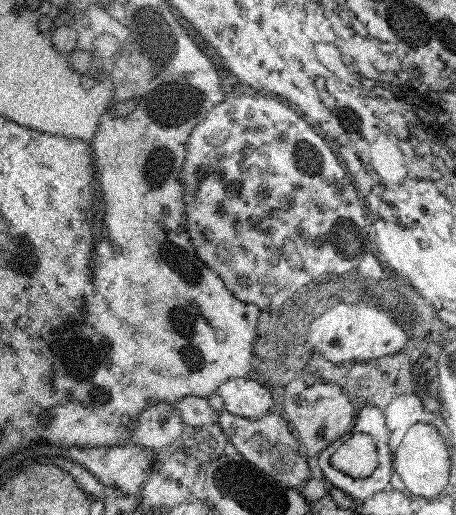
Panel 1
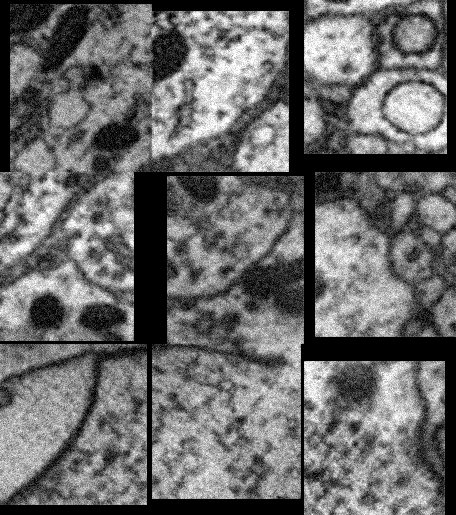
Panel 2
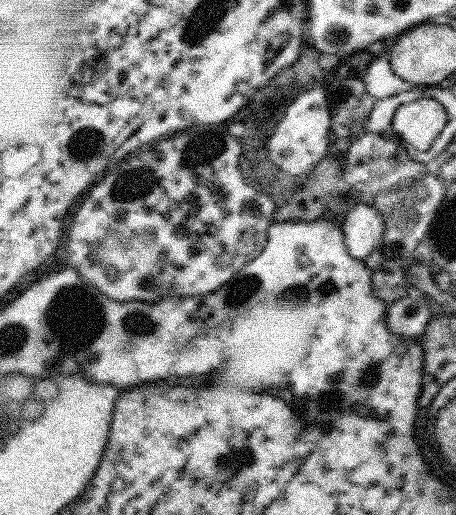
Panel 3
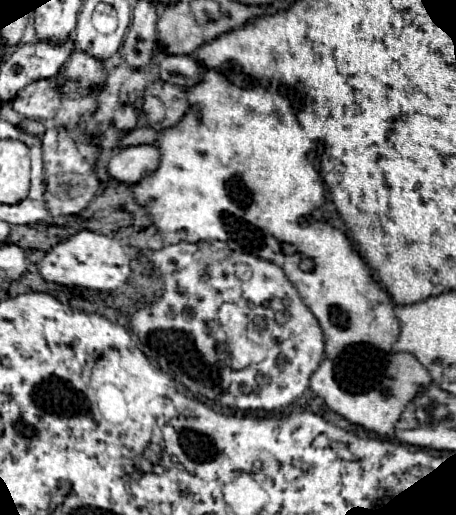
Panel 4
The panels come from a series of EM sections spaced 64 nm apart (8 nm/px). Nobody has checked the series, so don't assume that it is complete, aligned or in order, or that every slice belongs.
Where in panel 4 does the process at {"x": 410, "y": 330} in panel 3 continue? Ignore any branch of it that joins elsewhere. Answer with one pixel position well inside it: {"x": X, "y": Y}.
{"x": 183, "y": 70}

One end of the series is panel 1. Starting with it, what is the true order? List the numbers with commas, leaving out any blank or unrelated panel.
1, 3, 4, 2

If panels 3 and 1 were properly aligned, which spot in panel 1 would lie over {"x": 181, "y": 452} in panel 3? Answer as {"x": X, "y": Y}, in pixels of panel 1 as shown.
{"x": 32, "y": 199}

